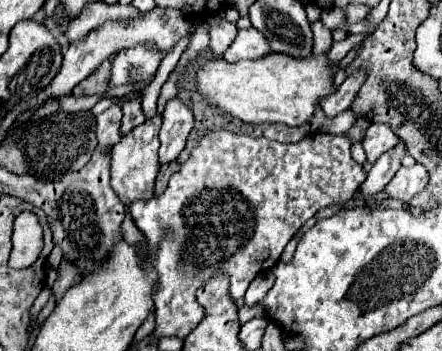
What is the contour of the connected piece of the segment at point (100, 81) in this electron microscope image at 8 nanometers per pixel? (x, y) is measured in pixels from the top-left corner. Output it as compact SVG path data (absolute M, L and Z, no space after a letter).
M112 54L108 60L104 60L98 70L94 74L90 74L86 80L82 80L76 88L74 88L74 96L82 96L82 94L104 94L108 90L108 82L110 82L110 68L112 68L112 60L116 54Z

